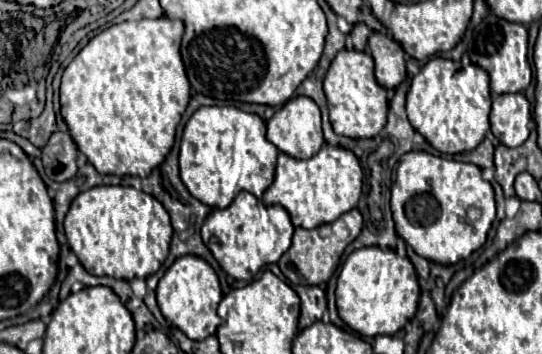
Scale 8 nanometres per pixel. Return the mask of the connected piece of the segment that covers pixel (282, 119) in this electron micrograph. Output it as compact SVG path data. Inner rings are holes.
M294 97L282 109L274 113L270 121L266 121L268 133L266 139L278 147L278 151L294 157L294 159L310 159L320 151L324 145L322 137L322 123L320 123L320 109L310 97Z

